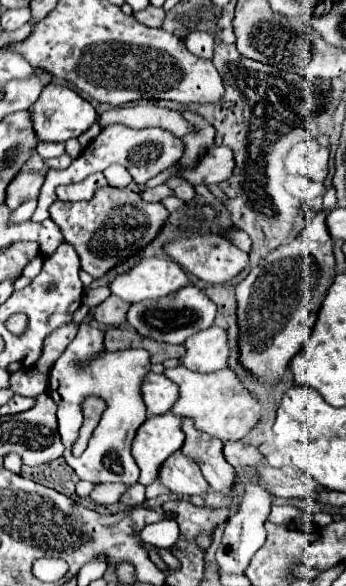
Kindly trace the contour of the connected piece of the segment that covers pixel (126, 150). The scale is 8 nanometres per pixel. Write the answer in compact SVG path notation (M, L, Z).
M120 124L108 126L84 148L82 156L78 156L66 170L48 170L46 182L44 182L44 186L40 190L40 196L38 196L38 208L32 216L32 220L40 222L40 220L50 218L48 208L58 200L56 186L60 186L60 184L80 182L86 176L94 174L94 172L104 172L110 164L126 166L136 184L146 184L150 178L154 178L162 170L174 166L182 156L184 156L184 142L180 138L176 138L174 134L170 134L168 130L164 130L164 128L134 130L134 128L126 128L126 126L120 126Z

